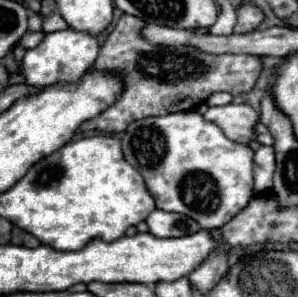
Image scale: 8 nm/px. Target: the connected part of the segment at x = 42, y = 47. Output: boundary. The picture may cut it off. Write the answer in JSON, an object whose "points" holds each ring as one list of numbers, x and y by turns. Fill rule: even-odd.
{"points":[[71,27,47,33,45,39,35,47,29,49,23,57,23,73,25,73,25,85,31,87,45,87,57,81,69,81,75,83,81,79,81,75,95,63,99,55,99,43,93,35,75,31]]}

